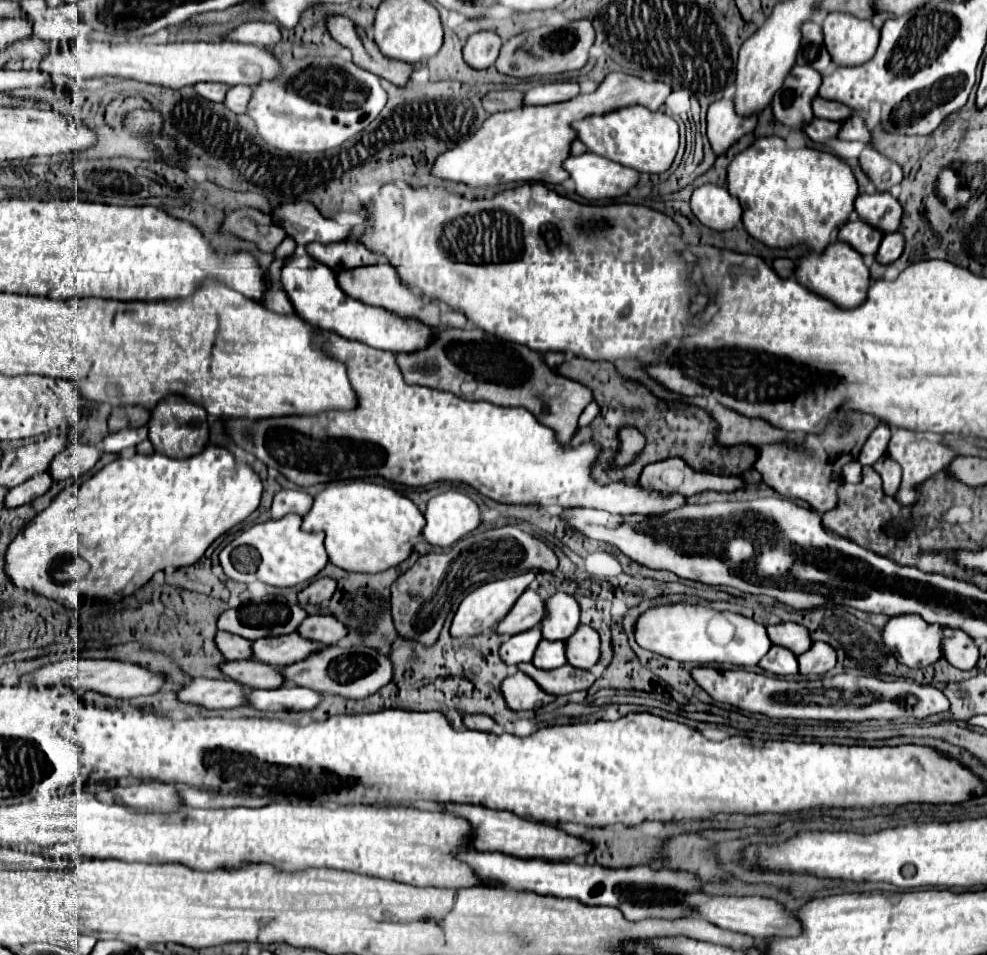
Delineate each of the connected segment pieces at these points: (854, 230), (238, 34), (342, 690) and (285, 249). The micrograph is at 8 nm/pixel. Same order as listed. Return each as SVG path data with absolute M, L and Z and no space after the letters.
M854 220L854 222L848 222L840 228L838 240L848 242L862 256L868 256L868 254L874 256L880 246L882 234L876 228L872 228L870 224L862 222L862 220Z
M252 20L252 22L244 22L238 28L230 30L224 38L234 40L234 42L244 42L244 44L256 44L264 48L274 48L280 42L282 34L280 34L278 24L274 22Z
M324 646L304 658L304 662L296 662L292 666L284 666L280 670L284 674L286 684L304 686L310 690L320 690L320 694L336 694L342 698L366 698L372 696L376 690L386 686L392 678L392 664L388 656L380 656L372 648L344 648L344 646Z
M287 236L274 251L275 258L278 259L290 256L294 253L296 246L296 242Z

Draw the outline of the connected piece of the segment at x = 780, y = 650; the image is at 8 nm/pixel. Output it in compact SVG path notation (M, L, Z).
M772 646L768 650L768 654L758 662L760 668L772 672L772 674L778 674L778 676L788 676L788 674L796 674L798 672L798 662L796 662L796 656L784 648L784 646Z

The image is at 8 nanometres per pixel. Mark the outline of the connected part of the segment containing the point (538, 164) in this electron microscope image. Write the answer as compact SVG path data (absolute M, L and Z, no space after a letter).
M612 72L592 94L580 94L560 104L522 106L516 110L492 114L468 142L462 142L438 156L432 174L470 186L494 186L506 182L562 184L568 178L568 172L562 168L562 164L564 158L570 156L570 146L576 140L572 122L586 116L620 110L632 104L656 112L668 94L670 86L664 82L644 82L642 78L628 76L624 72Z

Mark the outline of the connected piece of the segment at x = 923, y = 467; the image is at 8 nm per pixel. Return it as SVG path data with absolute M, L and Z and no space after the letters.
M894 430L894 436L888 444L888 450L886 454L896 460L900 466L902 466L902 484L900 484L900 490L896 494L898 502L902 504L912 504L916 502L916 486L922 484L924 480L932 478L936 472L940 472L952 458L956 458L954 450L950 450L948 446L944 446L942 442L932 442L932 440L926 440L926 438L918 438L918 434L910 432L910 430Z

